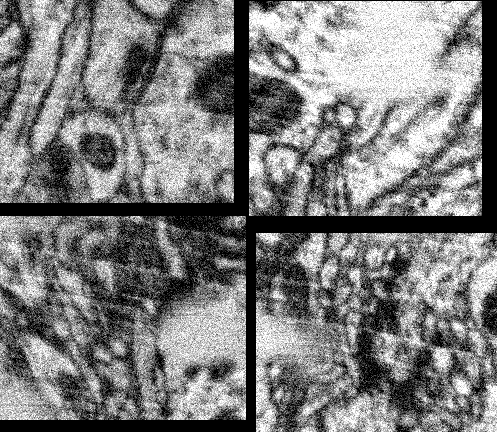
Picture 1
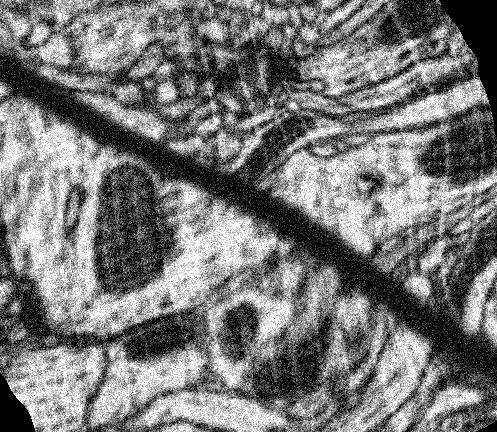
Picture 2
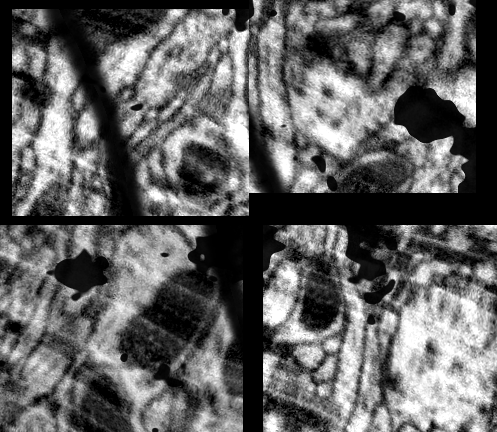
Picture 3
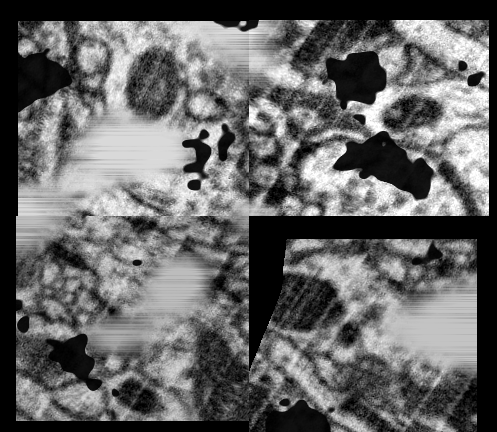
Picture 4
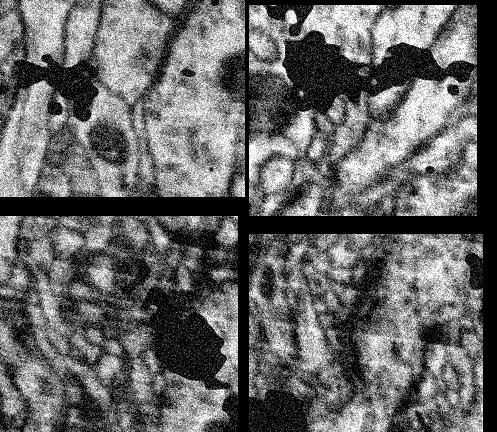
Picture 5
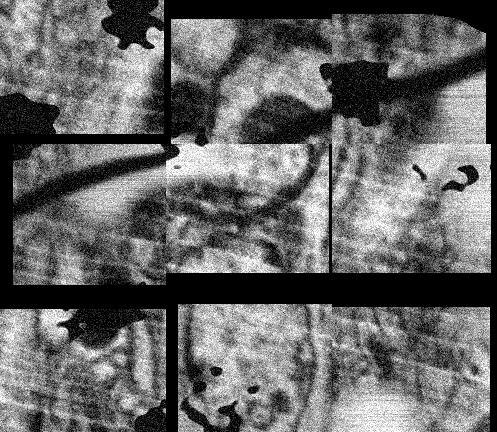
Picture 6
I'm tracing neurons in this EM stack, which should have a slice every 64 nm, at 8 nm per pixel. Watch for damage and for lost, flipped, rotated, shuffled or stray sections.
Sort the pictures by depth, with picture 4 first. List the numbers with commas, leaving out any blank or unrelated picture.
4, 5, 1, 2, 6, 3

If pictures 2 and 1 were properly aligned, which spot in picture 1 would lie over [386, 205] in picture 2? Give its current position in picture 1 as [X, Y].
[193, 382]

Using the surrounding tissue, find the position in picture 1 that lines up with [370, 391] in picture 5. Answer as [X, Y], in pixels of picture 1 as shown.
[380, 384]

